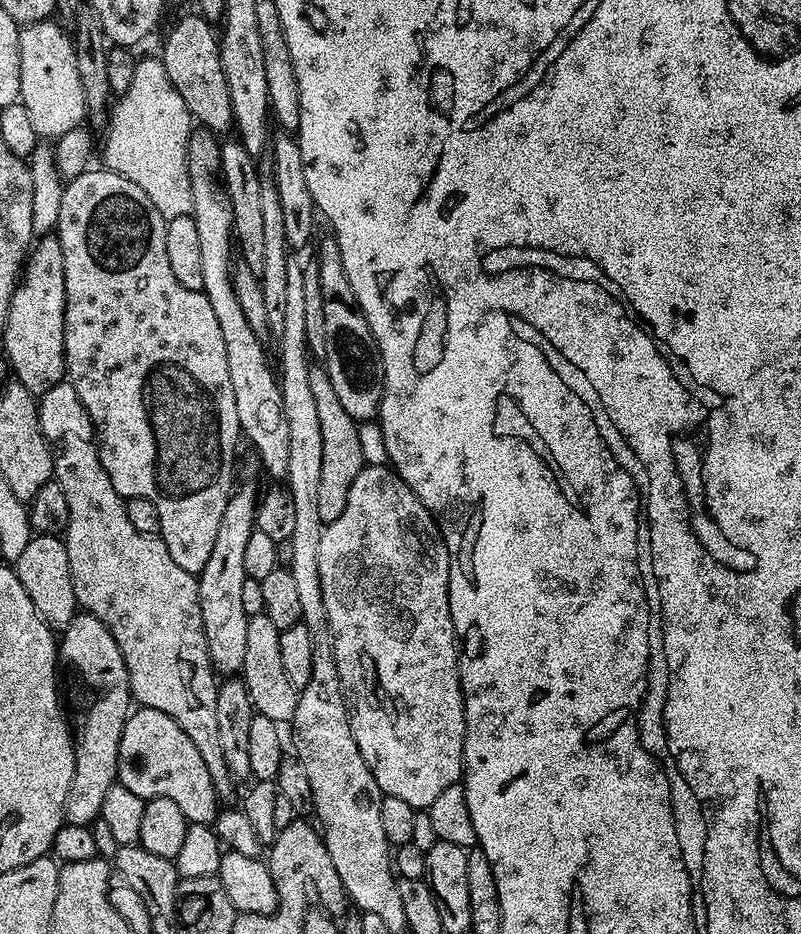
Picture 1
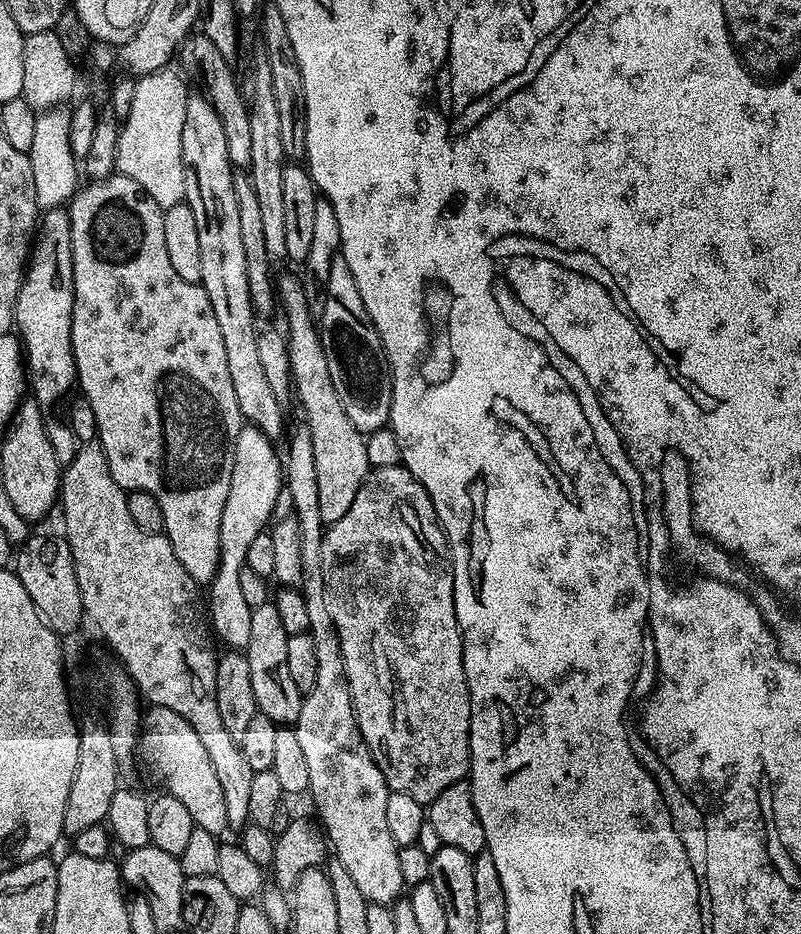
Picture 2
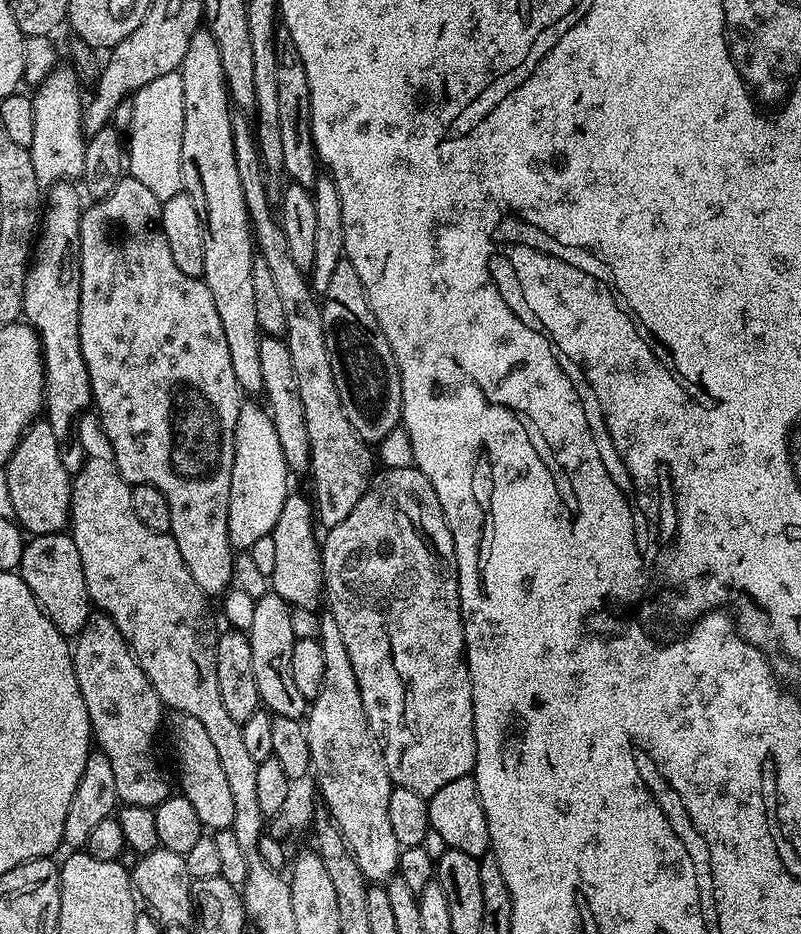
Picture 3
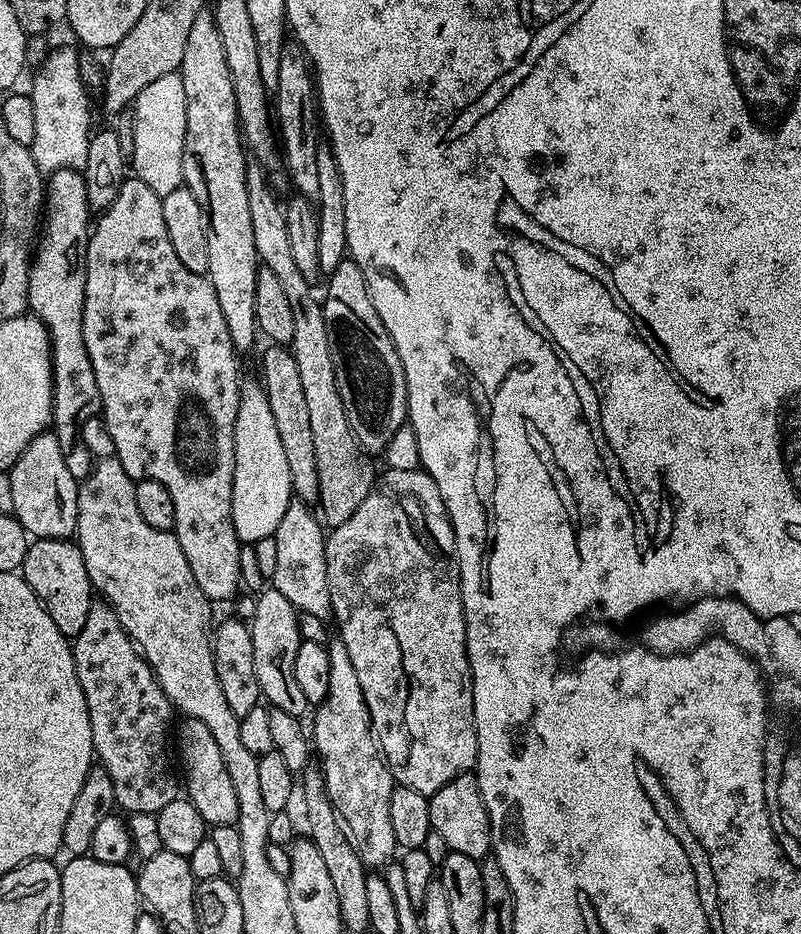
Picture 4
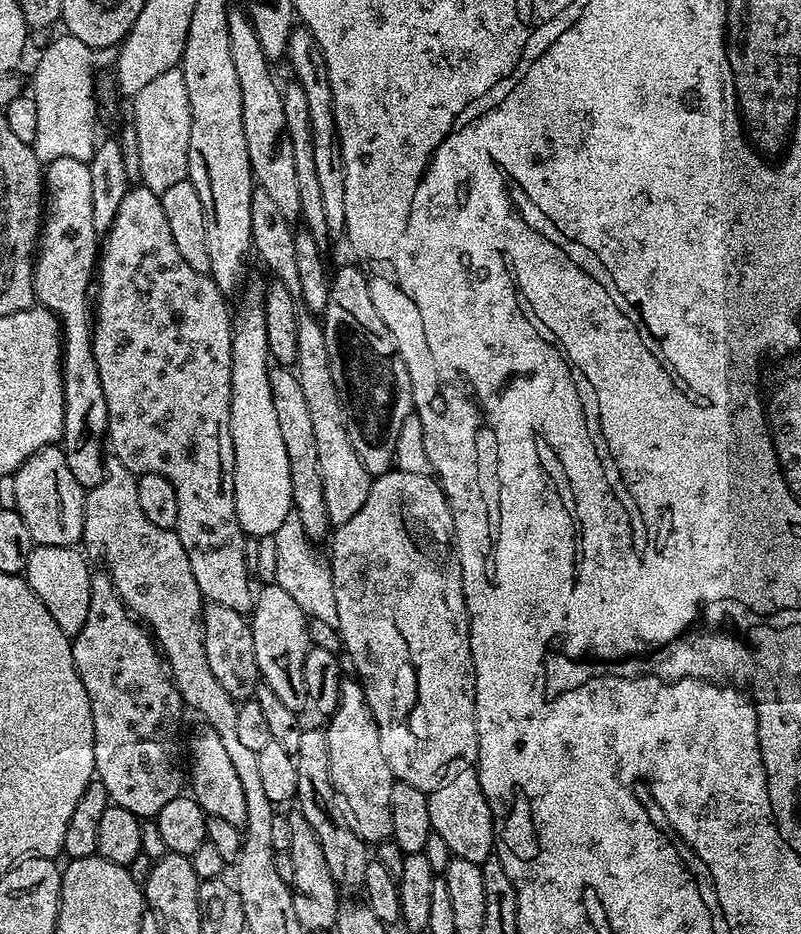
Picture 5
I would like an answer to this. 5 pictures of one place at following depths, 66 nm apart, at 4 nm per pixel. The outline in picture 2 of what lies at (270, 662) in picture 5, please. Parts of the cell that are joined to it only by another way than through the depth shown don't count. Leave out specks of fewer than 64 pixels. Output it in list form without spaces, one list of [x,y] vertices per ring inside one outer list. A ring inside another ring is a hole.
[[[272,602],[252,610],[250,642],[246,655],[250,662],[250,683],[254,685],[254,702],[256,711],[266,714],[266,718],[270,718],[277,726],[295,725],[304,701],[304,696],[298,690],[298,686],[294,686],[294,678],[286,662],[288,637],[278,610]]]

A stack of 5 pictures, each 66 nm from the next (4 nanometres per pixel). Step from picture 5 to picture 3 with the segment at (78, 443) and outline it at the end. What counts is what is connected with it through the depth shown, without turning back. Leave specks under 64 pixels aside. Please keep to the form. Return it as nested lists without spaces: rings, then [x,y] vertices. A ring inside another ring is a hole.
[[[59,182],[46,192],[46,203],[42,208],[42,223],[34,240],[34,251],[30,256],[28,272],[24,275],[23,319],[31,324],[40,339],[40,352],[44,356],[44,407],[46,423],[54,430],[54,438],[60,447],[62,466],[70,474],[77,472],[84,464],[86,451],[76,444],[76,419],[93,407],[90,390],[90,374],[86,370],[86,358],[82,358],[82,346],[78,334],[78,306],[80,305],[80,217],[82,215],[82,192],[75,183]]]

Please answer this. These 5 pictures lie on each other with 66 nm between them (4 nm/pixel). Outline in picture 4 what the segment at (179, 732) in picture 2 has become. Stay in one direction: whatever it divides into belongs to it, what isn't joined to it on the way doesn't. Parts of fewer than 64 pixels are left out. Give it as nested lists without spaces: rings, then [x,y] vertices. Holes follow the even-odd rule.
[[[191,718],[183,721],[180,728],[180,752],[184,755],[184,764],[188,767],[187,799],[204,816],[205,825],[235,824],[238,818],[238,794],[233,769],[228,769],[226,753],[218,750],[214,734],[206,727],[206,722]]]

